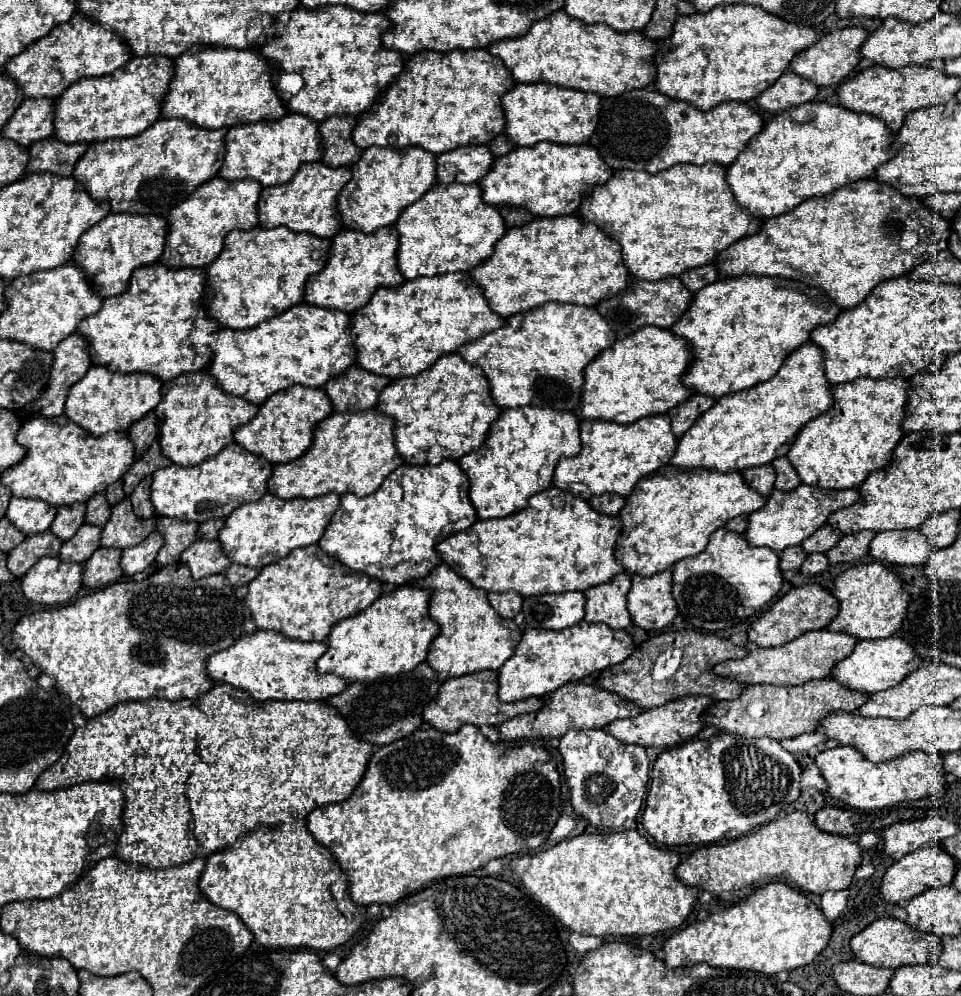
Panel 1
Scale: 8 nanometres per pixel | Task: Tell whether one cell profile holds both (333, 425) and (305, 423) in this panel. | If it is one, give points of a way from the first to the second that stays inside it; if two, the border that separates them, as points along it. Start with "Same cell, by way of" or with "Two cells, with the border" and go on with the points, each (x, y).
Two cells, with the border (273, 465), (293, 462), (300, 458), (300, 456), (303, 456), (312, 447), (316, 428), (322, 423), (322, 420), (331, 416), (335, 411)

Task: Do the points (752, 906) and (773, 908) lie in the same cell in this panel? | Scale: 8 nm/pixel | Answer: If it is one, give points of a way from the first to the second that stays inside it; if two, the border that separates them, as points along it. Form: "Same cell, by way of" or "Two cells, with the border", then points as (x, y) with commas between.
Same cell, by way of (756, 908)

